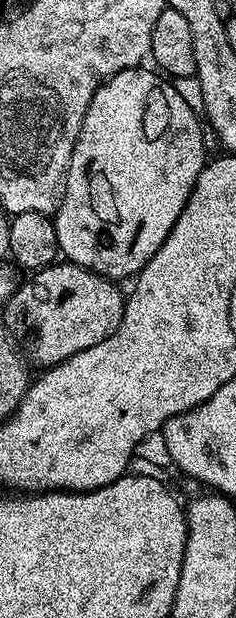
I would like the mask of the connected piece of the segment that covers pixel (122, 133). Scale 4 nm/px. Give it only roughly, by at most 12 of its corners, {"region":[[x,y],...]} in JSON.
{"region":[[161,73],[92,96],[61,257],[141,274],[208,161]]}

